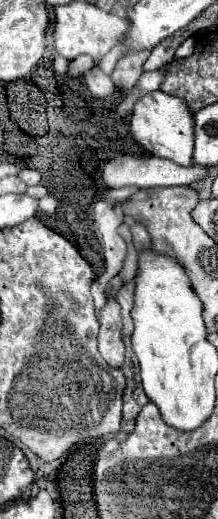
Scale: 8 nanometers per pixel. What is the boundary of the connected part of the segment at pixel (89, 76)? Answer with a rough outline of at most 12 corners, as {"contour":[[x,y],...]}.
{"contour":[[103,70],[85,74],[85,84],[93,96],[109,96],[113,80]]}

